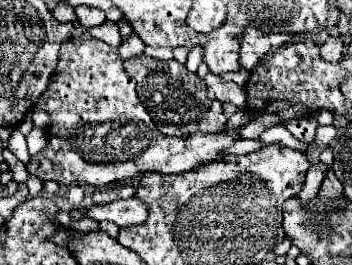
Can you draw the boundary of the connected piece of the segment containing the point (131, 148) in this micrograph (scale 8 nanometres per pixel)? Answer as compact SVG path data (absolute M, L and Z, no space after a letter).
M74 39L64 43L60 53L60 61L56 73L46 89L46 93L38 101L38 109L50 113L52 131L48 133L48 145L36 153L28 163L28 173L36 173L42 181L54 179L60 185L72 183L88 183L96 187L104 187L112 181L132 179L142 171L158 171L158 173L184 173L206 163L218 161L230 145L240 141L240 127L222 131L222 133L194 133L192 137L168 137L164 135L146 107L140 103L136 95L136 81L132 81L118 57L116 49L98 39Z

